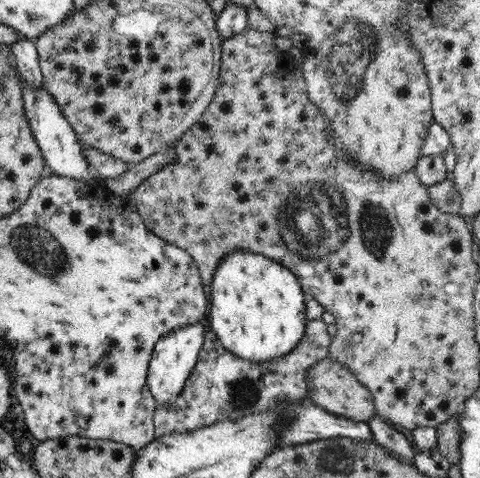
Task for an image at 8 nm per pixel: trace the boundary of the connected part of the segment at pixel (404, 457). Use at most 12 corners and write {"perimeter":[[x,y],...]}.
{"perimeter":[[377,413],[366,424],[377,445],[399,461],[413,462],[404,432]]}

